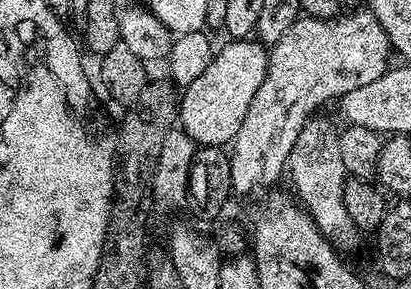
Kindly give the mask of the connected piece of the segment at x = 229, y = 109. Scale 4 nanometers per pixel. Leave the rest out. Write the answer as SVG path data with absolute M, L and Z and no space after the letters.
M231 40L226 43L228 46L223 51L216 53L212 57L209 68L193 80L182 91L179 104L179 122L181 128L200 147L221 146L226 147L234 139L235 134L242 126L249 106L253 101L253 96L266 78L268 66L268 47L258 40Z

